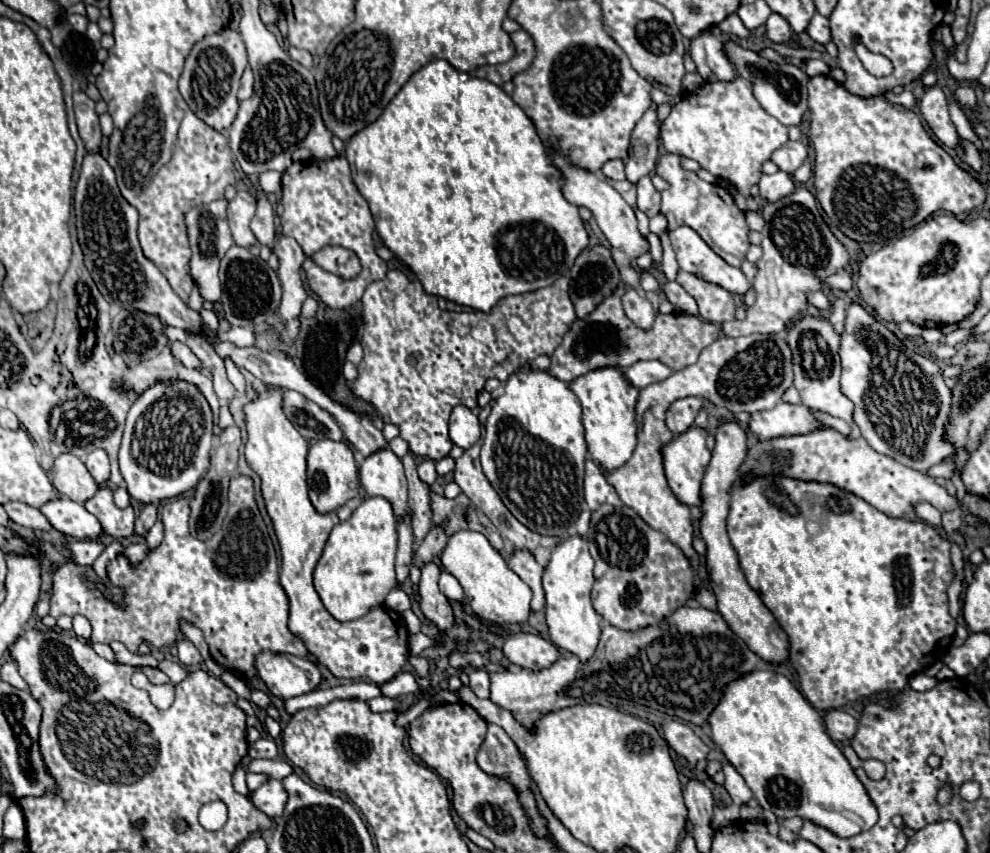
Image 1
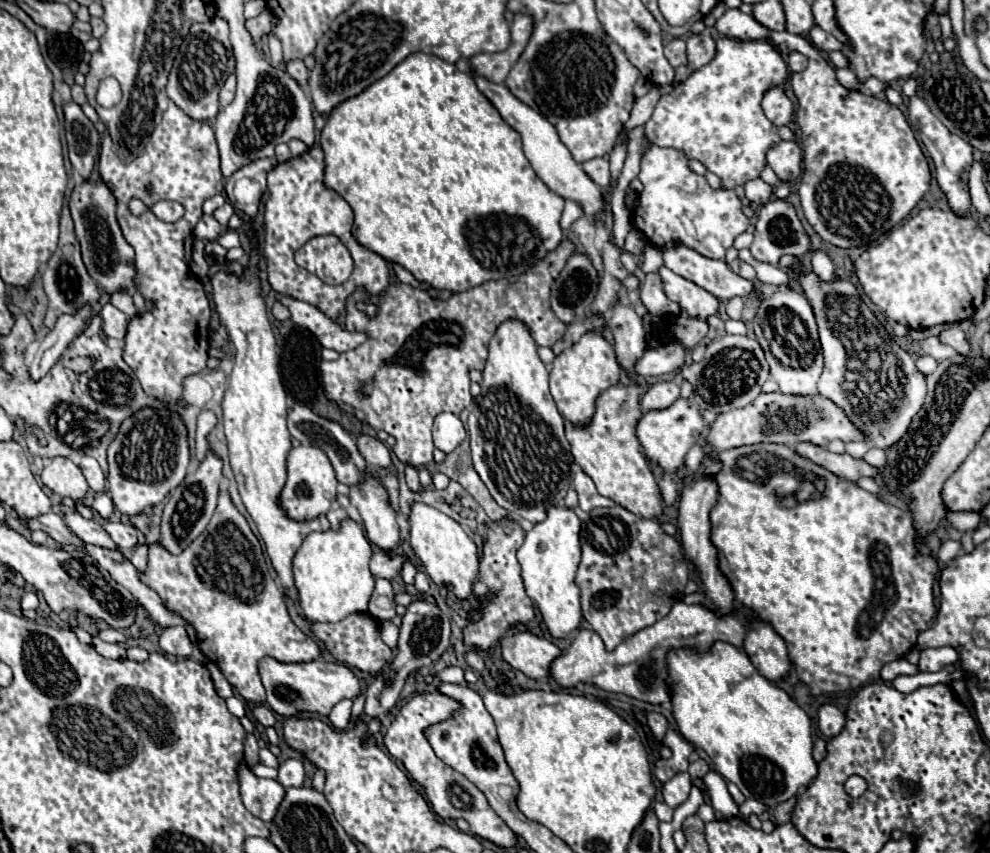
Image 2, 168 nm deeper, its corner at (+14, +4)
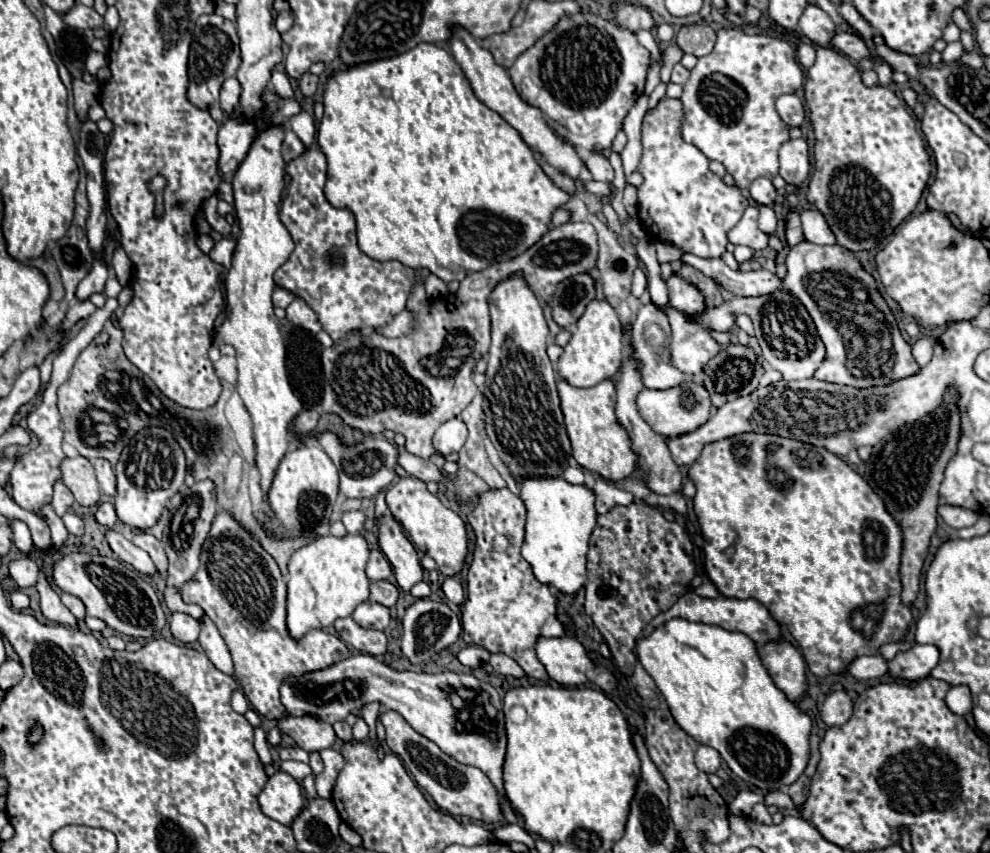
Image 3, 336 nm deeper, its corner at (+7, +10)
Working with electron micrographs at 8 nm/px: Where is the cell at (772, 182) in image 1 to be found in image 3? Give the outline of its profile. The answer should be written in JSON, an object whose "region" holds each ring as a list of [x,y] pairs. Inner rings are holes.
{"region":[[[757,178],[757,180],[751,184],[749,192],[751,192],[751,198],[753,198],[757,204],[765,204],[765,206],[771,206],[771,204],[775,202],[775,196],[777,196],[771,180],[767,180],[767,178]]]}

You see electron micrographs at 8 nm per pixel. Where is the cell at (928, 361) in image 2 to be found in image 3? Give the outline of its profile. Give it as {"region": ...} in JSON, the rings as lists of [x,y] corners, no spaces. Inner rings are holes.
{"region":[[[919,338],[913,344],[913,358],[919,366],[925,366],[931,356],[933,356],[933,346],[935,346],[935,338]]]}

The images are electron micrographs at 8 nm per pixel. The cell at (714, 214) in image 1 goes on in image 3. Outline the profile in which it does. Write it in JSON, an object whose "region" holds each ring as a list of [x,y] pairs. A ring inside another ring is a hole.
{"region":[[[665,96],[645,114],[641,126],[643,154],[637,166],[643,176],[643,184],[637,188],[639,220],[643,230],[655,240],[675,244],[683,252],[701,258],[715,258],[725,252],[727,232],[741,220],[749,202],[737,186],[723,184],[709,170],[709,160],[703,152],[681,138],[681,122],[683,104],[677,98]]]}

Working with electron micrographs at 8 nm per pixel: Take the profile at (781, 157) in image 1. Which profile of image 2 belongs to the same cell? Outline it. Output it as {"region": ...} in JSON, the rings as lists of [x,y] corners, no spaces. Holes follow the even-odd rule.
{"region":[[[778,142],[766,152],[768,166],[778,174],[780,180],[794,182],[800,176],[800,162],[802,162],[802,150],[796,142]]]}

